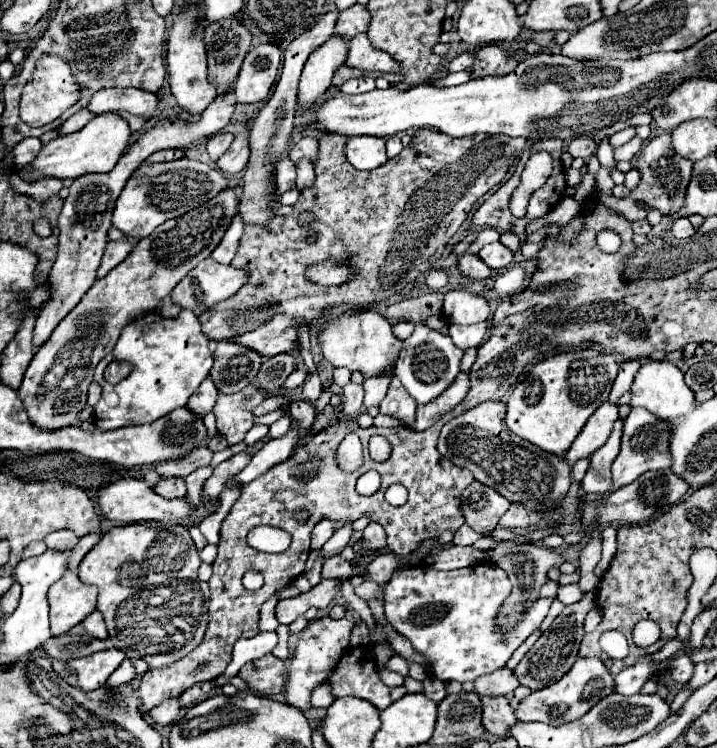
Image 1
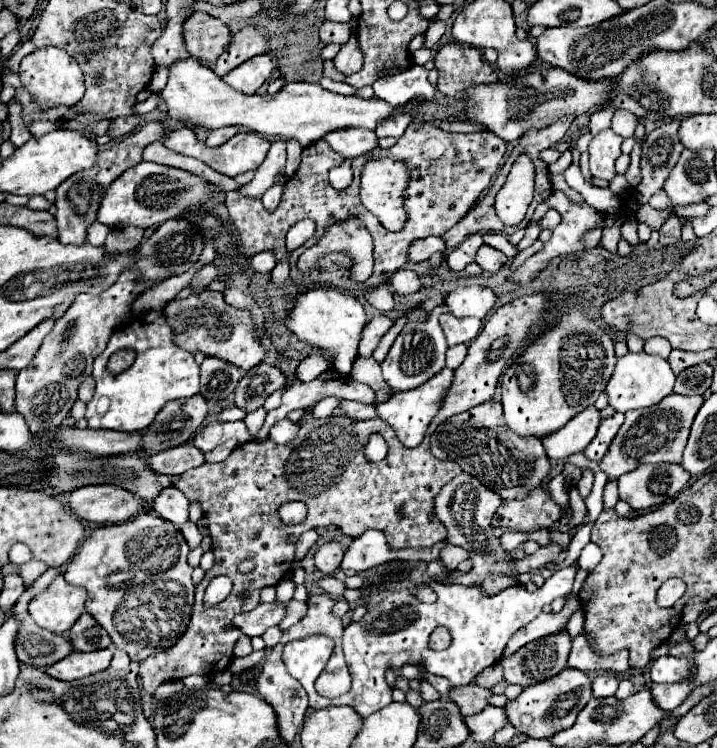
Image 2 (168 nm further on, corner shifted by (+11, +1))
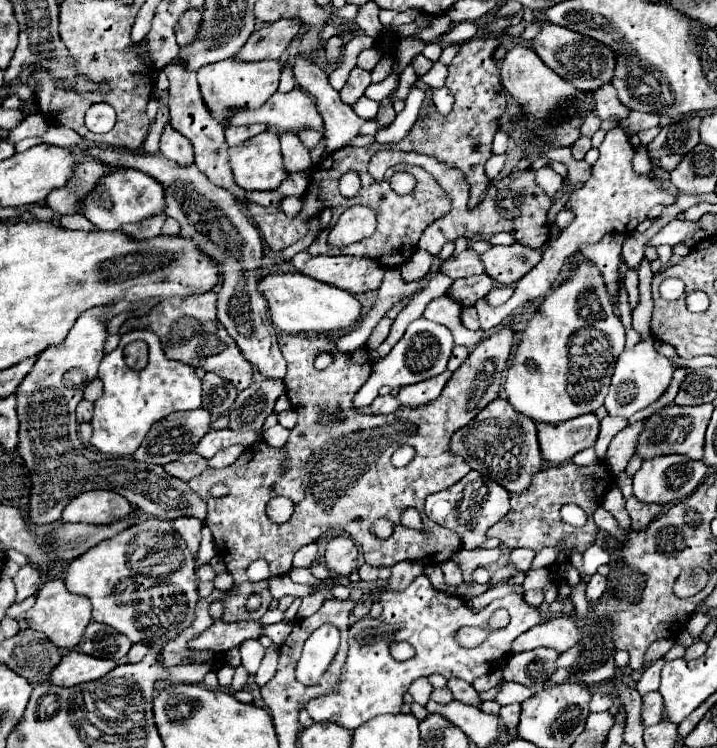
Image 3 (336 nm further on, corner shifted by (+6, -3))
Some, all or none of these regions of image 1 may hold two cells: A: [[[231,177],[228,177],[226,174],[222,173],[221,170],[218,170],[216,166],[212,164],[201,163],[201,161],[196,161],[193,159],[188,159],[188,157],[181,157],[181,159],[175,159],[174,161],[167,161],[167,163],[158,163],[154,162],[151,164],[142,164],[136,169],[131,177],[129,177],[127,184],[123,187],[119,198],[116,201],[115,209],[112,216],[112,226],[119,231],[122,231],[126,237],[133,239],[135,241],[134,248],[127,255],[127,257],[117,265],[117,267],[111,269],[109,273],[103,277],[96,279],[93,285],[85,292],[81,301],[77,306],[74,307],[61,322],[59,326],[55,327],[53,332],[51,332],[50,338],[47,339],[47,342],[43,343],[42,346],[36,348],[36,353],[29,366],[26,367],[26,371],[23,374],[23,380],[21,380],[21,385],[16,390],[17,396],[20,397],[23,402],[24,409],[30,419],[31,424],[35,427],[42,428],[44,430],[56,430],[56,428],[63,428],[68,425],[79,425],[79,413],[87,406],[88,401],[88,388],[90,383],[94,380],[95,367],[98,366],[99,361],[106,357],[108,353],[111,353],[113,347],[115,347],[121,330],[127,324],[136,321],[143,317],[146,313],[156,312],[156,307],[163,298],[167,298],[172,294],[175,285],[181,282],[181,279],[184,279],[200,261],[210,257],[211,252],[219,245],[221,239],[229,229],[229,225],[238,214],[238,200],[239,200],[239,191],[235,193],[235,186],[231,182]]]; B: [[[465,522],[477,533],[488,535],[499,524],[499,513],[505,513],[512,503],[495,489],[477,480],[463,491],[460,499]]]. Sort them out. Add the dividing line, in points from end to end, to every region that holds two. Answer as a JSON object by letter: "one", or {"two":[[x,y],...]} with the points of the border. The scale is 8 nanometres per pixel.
{"A":{"two":[[232,186],[227,186],[181,216],[168,218],[149,234],[135,241]]},"B":"one"}

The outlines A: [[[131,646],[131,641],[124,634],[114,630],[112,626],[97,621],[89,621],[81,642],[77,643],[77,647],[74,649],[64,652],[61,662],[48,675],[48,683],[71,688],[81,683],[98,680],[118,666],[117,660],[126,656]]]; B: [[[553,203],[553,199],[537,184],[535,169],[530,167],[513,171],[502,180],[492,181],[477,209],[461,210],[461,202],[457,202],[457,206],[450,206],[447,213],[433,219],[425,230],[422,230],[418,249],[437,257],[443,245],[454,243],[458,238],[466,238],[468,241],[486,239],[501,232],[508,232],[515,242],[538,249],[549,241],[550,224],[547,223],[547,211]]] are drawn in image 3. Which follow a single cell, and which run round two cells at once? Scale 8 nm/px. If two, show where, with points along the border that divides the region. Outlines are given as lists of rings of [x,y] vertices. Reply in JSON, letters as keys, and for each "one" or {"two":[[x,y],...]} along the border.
{"A":{"two":[[74,648],[88,655],[110,658],[116,661]]},"B":"one"}

